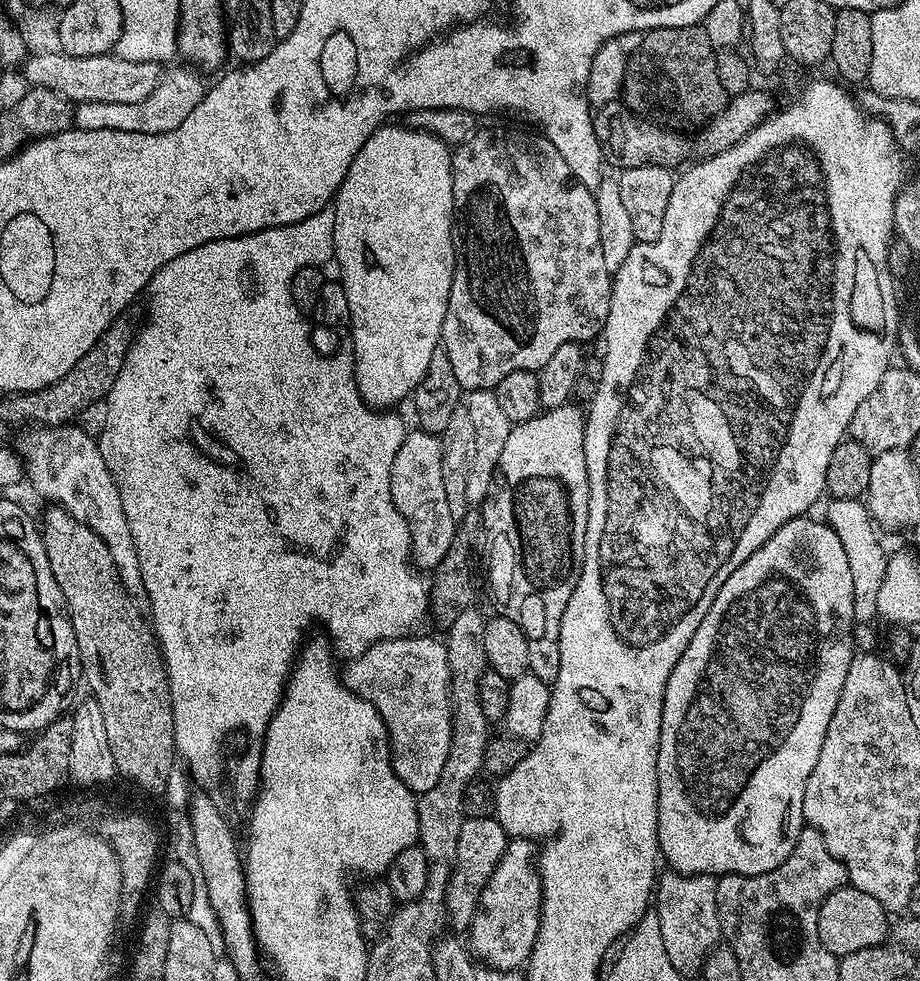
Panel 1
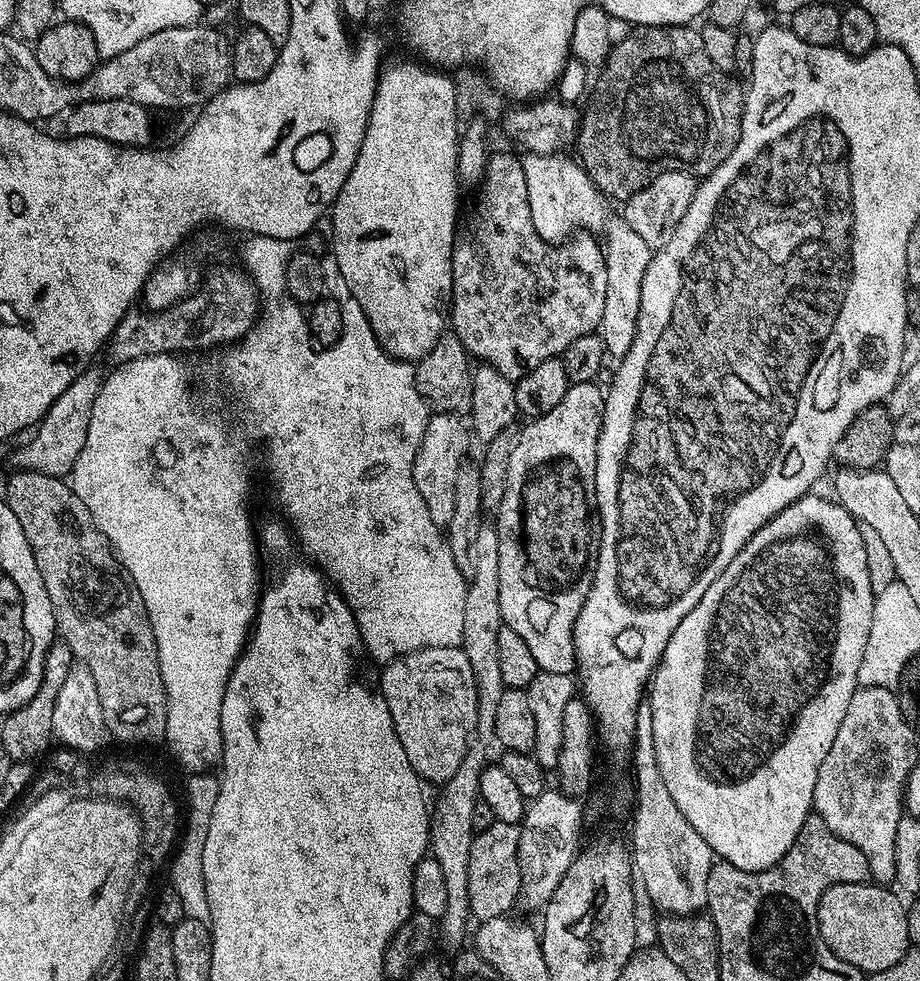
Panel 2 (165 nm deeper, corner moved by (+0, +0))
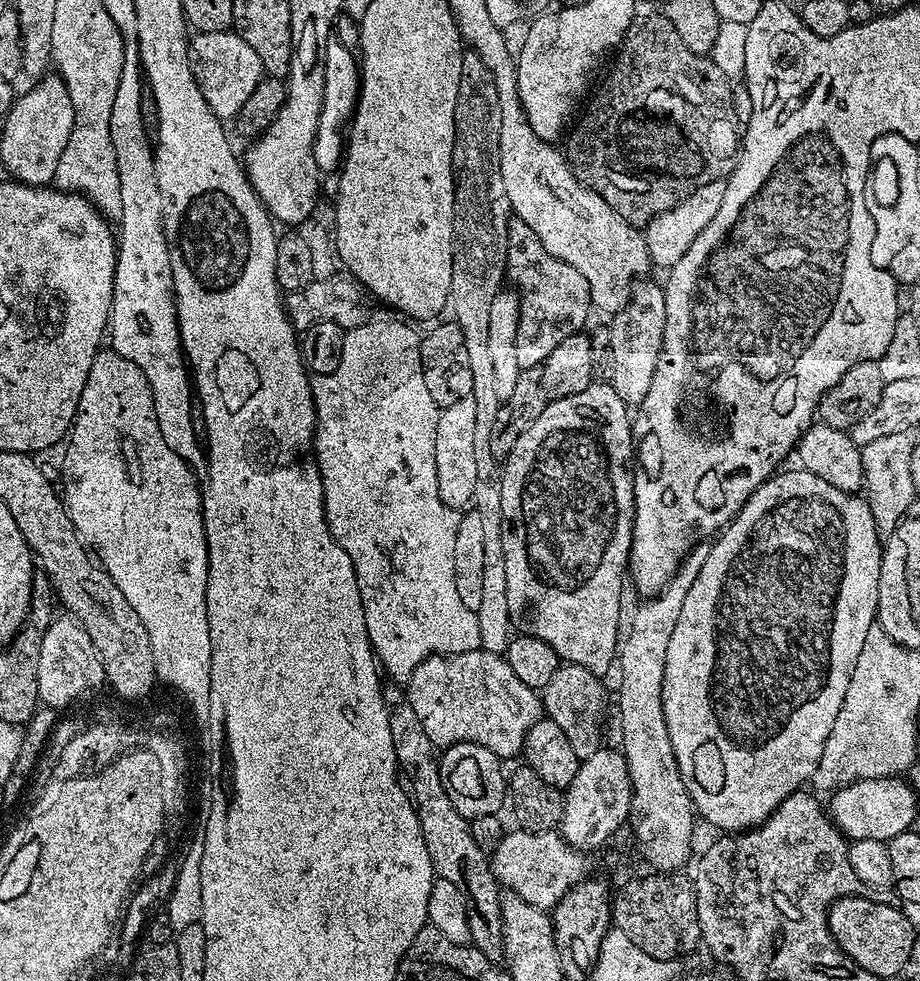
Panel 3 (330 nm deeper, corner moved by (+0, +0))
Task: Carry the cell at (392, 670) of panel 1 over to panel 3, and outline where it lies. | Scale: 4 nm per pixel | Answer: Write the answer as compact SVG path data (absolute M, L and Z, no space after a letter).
M479 646L462 650L453 656L431 656L421 662L406 681L406 691L410 706L414 706L414 714L418 714L422 722L422 730L426 730L426 738L437 749L449 748L451 744L470 742L478 746L486 746L495 756L519 757L524 750L524 739L534 726L534 722L542 719L542 700L537 689L521 682L514 670L510 670L507 660L498 652L485 652Z

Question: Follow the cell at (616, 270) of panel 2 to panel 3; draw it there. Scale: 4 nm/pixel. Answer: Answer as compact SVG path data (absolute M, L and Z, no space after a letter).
M640 278L631 286L628 303L618 312L611 313L608 324L608 352L612 355L612 389L629 406L639 406L650 390L656 362L662 350L662 338L666 324L664 290L659 283Z

